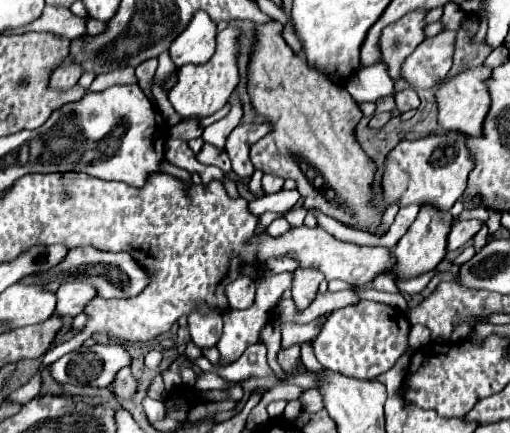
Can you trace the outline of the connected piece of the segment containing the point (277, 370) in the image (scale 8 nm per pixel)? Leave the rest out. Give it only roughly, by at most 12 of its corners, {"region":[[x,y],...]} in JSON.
{"region":[[269,323],[260,333],[267,347],[267,361],[275,375],[285,380],[277,363],[281,332],[277,323]]}

